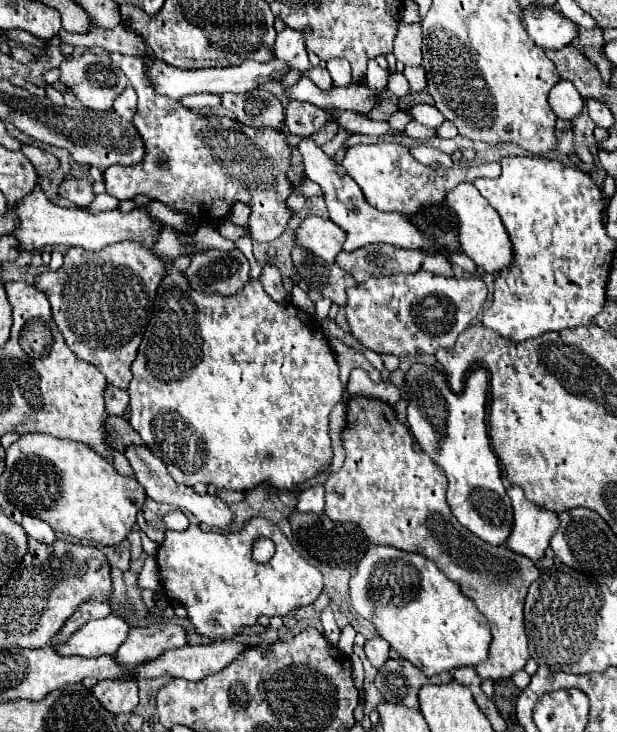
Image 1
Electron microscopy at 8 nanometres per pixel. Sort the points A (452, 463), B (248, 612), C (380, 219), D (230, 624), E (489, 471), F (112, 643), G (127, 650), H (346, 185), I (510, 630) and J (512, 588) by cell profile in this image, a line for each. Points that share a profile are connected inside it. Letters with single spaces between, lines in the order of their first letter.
A E
B D
C H
F
G
I J

